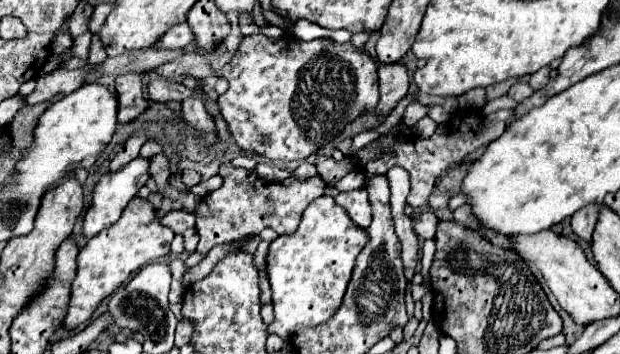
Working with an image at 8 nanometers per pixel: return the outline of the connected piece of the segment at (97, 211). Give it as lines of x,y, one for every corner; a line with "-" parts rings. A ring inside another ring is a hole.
137,156
135,160
131,160
127,166
123,166
121,170
117,172
109,172
109,174
103,174
99,178
99,182
95,184
95,190
93,190
93,202
91,206
87,208
85,212
85,220
83,220
83,236
89,240
93,238
95,234
99,234
103,228
107,228
111,222
117,222
125,204
137,196
139,188
145,186
145,182
149,180
149,158
141,158

